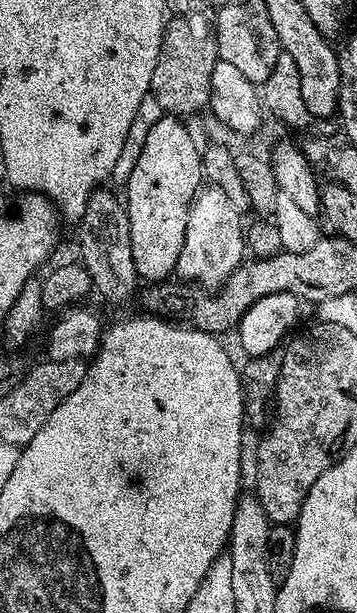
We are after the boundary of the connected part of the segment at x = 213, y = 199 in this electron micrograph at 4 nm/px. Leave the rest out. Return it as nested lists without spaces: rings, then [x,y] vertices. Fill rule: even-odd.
[[[209,186],[198,189],[188,210],[188,230],[184,230],[184,246],[176,269],[179,281],[193,282],[207,290],[217,290],[232,275],[247,255],[243,213],[232,206],[232,201]]]

